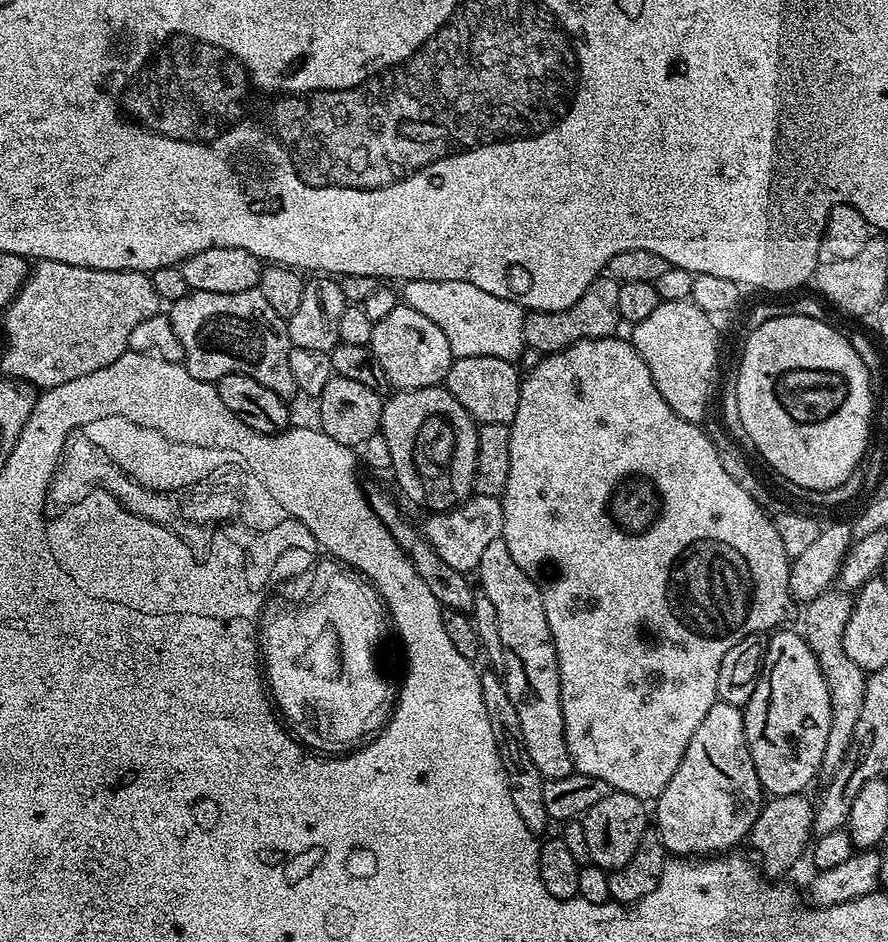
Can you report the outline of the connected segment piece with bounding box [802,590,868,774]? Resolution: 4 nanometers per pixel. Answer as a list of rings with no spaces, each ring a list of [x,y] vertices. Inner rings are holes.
[[[829,590],[814,598],[803,609],[802,635],[822,670],[822,678],[830,694],[830,734],[826,734],[822,765],[823,771],[828,771],[828,774],[835,774],[844,764],[846,754],[850,750],[850,742],[854,738],[854,726],[858,723],[862,711],[862,698],[866,698],[868,676],[864,669],[858,666],[858,662],[853,662],[848,657],[844,649],[844,635],[850,622],[853,603],[853,597],[847,591]]]

